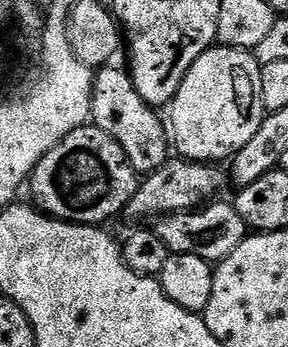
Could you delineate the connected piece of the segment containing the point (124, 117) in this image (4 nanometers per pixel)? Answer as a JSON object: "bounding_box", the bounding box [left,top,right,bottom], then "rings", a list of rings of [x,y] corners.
{"bounding_box":[91,65,171,176],"rings":[[[116,65],[100,67],[93,75],[93,95],[91,96],[91,122],[103,132],[107,132],[107,136],[114,138],[123,148],[123,152],[127,156],[127,160],[131,164],[131,168],[139,176],[148,176],[154,174],[159,168],[163,168],[163,164],[169,161],[171,157],[171,138],[167,133],[167,126],[161,123],[161,118],[154,107],[149,106],[139,96],[139,92],[135,92],[133,80],[129,77],[124,69],[116,70]]]}

